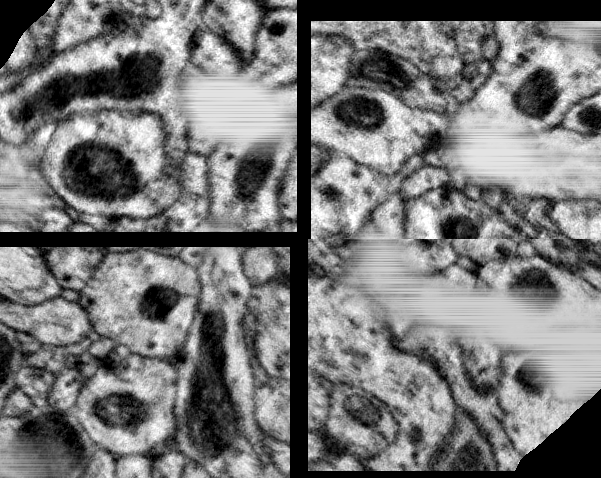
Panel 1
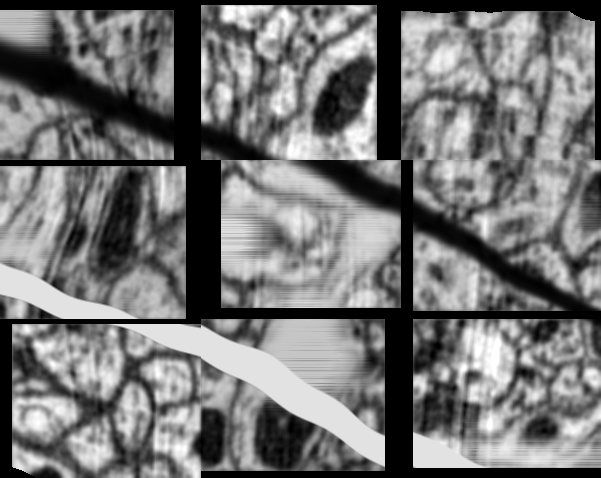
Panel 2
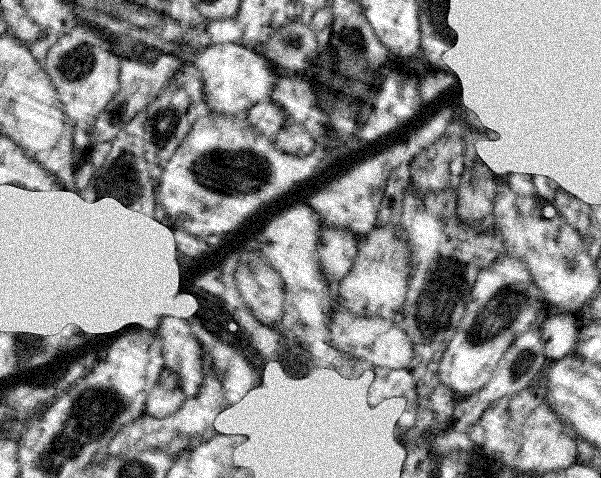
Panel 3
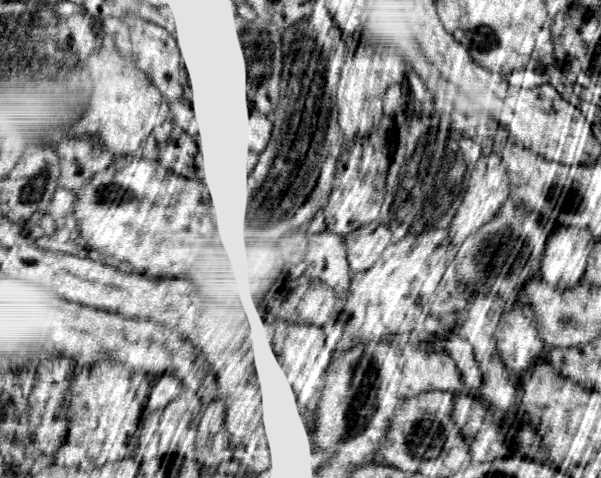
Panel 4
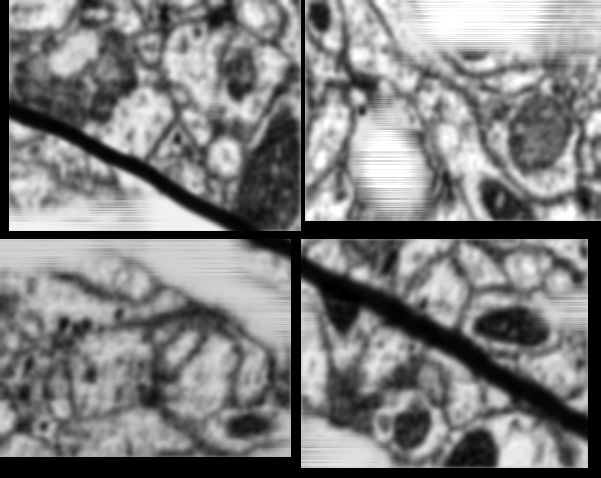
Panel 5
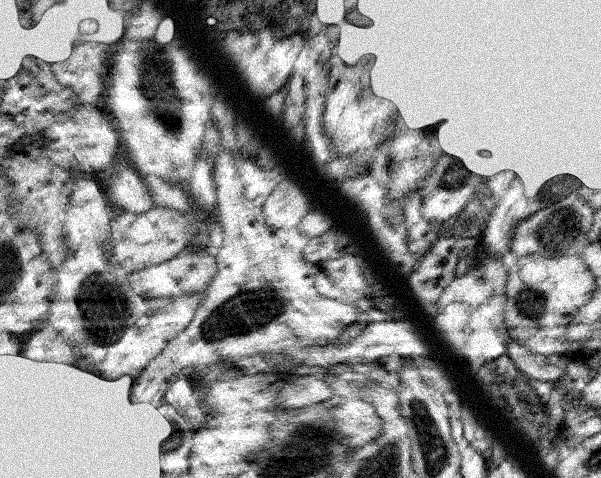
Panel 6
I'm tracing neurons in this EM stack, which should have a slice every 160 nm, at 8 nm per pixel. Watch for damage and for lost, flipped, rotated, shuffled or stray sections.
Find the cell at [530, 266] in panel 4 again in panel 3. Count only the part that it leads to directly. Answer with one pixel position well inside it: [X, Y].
[446, 261]

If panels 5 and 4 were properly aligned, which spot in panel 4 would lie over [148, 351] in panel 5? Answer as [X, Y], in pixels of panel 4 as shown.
[127, 397]

